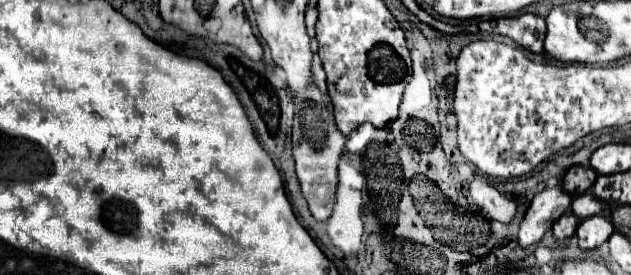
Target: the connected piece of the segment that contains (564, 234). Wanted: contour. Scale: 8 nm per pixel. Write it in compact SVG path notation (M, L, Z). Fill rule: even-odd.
M566 211L566 215L560 215L554 221L554 237L556 239L568 239L576 233L580 219L574 219L574 215L570 215L570 211Z

